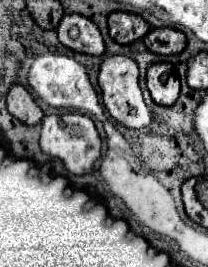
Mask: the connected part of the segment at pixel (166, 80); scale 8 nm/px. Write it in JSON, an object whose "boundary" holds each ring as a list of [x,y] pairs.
{"boundary":[[[169,62],[151,64],[147,68],[147,88],[151,98],[161,106],[173,106],[179,98],[179,78]]]}

